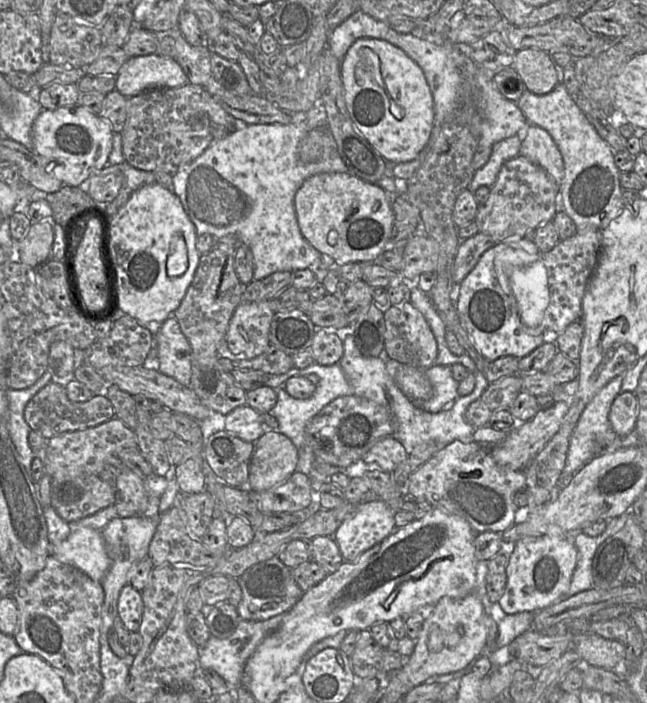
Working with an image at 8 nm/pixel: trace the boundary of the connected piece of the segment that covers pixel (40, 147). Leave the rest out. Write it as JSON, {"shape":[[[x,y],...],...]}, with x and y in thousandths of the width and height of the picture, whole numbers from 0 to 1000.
{"shape":[[[124,148],[87,156],[65,155],[49,179],[48,212],[71,229],[71,245],[88,253],[96,265],[122,266],[144,246],[158,242],[167,233],[175,189],[172,175],[165,169]]]}

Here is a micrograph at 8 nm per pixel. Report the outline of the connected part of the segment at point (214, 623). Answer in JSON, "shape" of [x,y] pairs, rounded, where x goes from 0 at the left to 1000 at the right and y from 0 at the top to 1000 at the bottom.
{"shape":[[[352,855],[317,862],[311,871],[317,875],[318,886],[325,895],[325,905],[338,909],[355,906],[372,883],[368,866]]]}

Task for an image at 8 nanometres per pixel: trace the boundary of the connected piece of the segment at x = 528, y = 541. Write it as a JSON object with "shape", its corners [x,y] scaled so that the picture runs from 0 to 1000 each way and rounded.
{"shape":[[[842,760],[804,767],[785,795],[784,828],[771,861],[781,873],[827,872],[852,862],[875,846],[890,801],[889,774],[869,762]]]}

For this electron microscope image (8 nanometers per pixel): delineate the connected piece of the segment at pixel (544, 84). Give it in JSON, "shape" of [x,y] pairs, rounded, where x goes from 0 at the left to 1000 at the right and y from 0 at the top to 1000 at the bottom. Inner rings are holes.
{"shape":[[[830,68],[801,71],[791,95],[810,117],[811,127],[825,134],[845,134],[862,118],[858,88],[844,73]]]}

